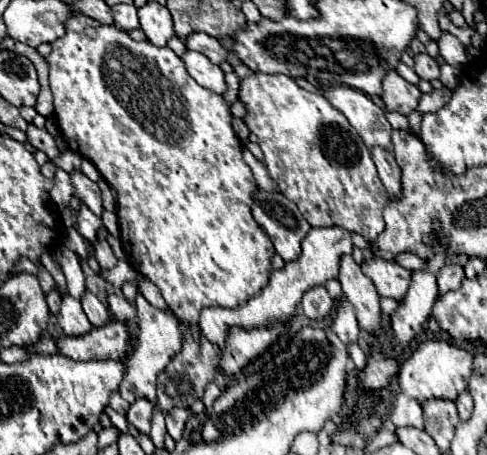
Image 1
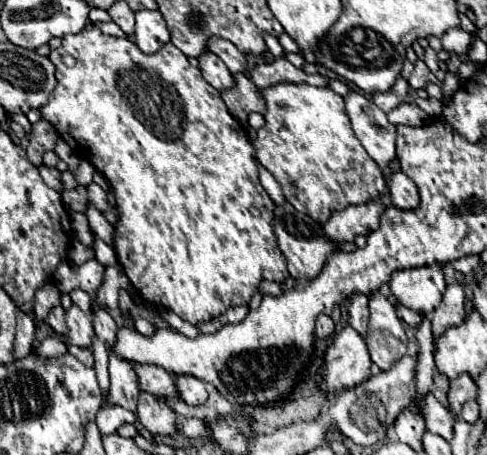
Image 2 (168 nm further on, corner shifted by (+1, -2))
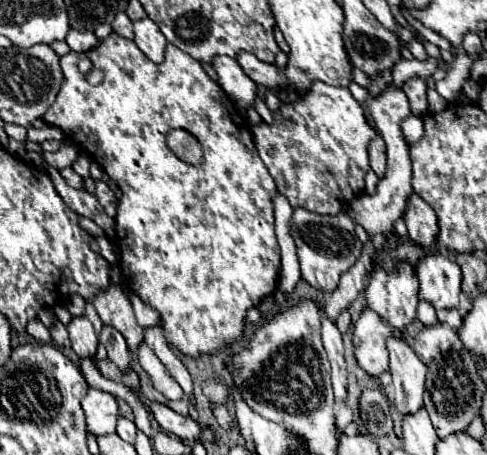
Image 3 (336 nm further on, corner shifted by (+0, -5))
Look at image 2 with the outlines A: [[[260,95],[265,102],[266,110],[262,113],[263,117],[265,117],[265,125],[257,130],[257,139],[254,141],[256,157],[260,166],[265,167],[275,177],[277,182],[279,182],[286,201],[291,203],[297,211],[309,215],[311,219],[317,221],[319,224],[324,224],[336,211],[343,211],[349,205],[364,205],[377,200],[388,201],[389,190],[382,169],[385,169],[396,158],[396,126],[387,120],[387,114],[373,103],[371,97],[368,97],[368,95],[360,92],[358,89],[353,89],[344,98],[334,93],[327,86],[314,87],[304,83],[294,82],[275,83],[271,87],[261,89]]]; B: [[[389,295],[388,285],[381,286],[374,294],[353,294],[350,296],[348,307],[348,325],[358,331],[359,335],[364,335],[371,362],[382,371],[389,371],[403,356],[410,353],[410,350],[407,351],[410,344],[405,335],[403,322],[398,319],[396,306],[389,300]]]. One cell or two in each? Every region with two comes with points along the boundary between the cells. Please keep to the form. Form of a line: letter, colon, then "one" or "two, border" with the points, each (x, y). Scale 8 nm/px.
A: two, border (344, 98), (344, 108), (354, 135), (381, 169)
B: two, border (366, 294), (368, 317), (364, 334)

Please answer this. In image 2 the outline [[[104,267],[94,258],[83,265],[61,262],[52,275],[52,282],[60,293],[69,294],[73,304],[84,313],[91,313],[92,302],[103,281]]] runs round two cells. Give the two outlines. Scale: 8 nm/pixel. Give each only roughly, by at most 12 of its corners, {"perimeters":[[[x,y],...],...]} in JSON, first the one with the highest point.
{"perimeters":[[[61,262],[52,275],[60,293],[82,289],[95,299],[104,267]],[[73,289],[73,304],[84,313],[91,313],[93,299],[82,289]]]}

